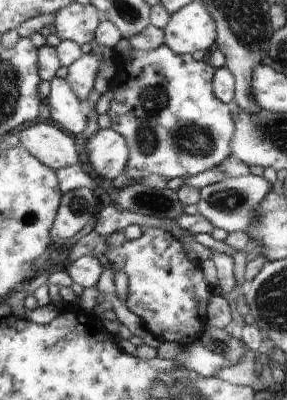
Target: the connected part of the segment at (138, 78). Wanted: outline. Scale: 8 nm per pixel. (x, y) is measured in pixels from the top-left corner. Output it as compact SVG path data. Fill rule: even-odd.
M165 44L147 52L139 52L131 47L128 53L115 56L116 73L121 76L121 82L111 91L113 97L106 113L111 119L110 128L122 134L130 147L130 158L123 170L129 180L136 179L141 183L147 176L158 174L169 180L195 176L219 166L231 154L233 120L227 104L213 96L211 78L215 70L205 61L195 62L192 55L175 54Z

